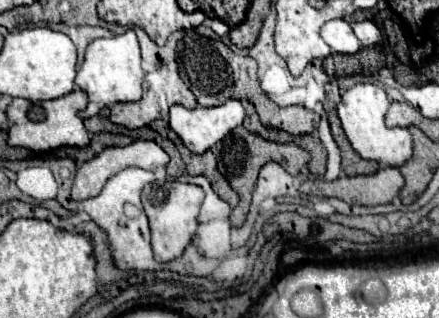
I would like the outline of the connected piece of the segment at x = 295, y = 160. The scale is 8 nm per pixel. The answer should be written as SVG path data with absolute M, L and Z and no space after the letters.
M286 143L286 171L290 175L298 175L302 167L310 161L310 153L298 147L296 143Z

